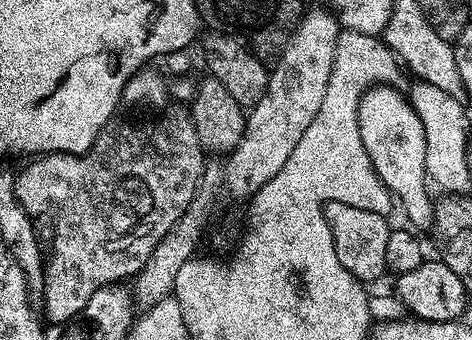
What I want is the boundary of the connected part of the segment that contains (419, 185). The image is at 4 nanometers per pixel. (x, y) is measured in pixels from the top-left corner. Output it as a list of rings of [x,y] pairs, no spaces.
[[[376,85],[366,90],[358,107],[359,133],[367,155],[379,179],[391,192],[396,204],[401,205],[405,217],[414,230],[428,230],[433,224],[434,198],[429,198],[424,157],[427,149],[423,123],[413,110],[413,104],[400,88]]]

